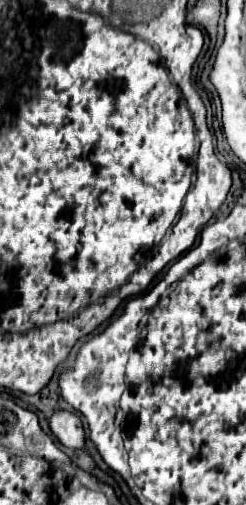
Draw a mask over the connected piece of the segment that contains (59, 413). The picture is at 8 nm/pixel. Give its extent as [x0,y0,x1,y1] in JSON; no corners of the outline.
[49,409,85,449]

